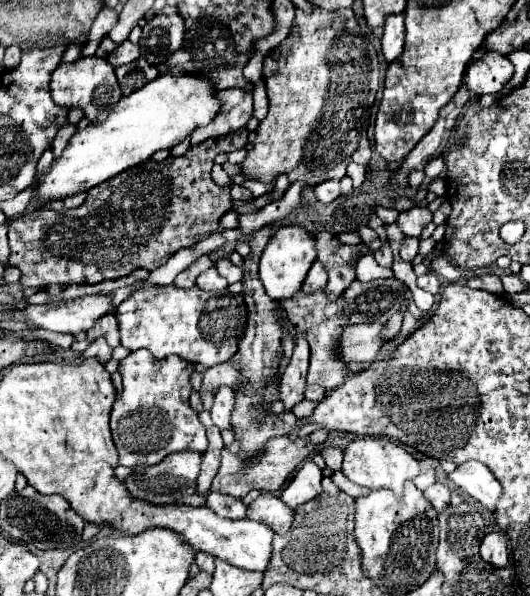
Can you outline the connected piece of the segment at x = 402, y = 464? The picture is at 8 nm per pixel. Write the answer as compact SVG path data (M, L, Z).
M356 438L344 448L344 466L342 472L356 484L370 490L390 488L396 496L402 496L402 486L406 480L412 480L420 474L418 460L400 444L388 438Z

